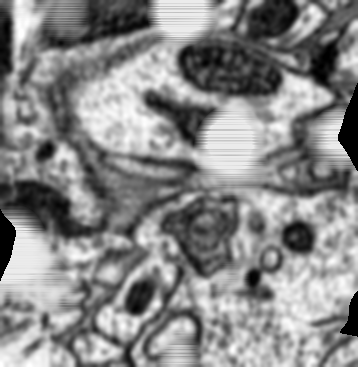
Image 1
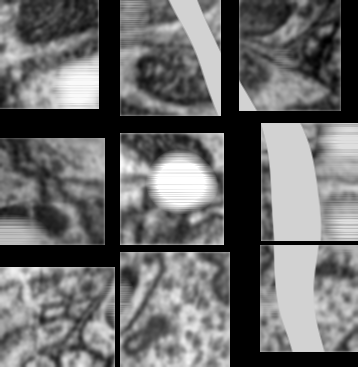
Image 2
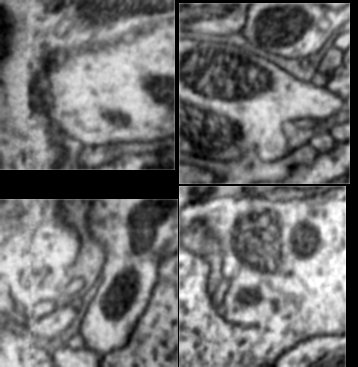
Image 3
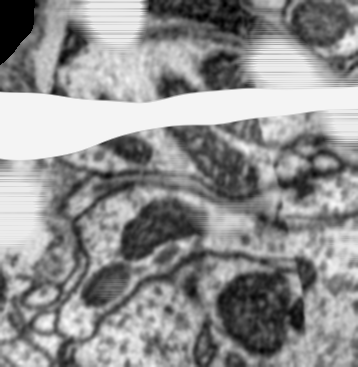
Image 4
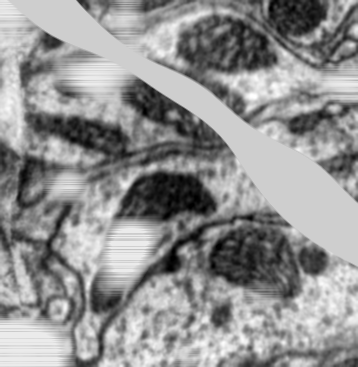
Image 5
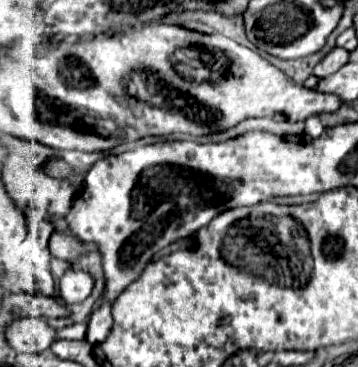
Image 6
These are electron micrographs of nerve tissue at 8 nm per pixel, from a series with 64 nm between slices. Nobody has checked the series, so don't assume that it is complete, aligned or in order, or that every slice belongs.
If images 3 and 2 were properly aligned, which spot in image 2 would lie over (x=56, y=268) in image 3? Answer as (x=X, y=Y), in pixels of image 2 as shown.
(x=64, y=272)

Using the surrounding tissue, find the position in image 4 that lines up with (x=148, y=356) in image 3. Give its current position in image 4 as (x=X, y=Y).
(x=114, y=353)

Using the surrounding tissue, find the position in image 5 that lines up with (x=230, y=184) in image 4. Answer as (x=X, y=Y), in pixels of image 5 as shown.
(x=212, y=144)

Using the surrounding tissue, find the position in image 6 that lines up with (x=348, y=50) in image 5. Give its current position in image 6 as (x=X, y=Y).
(x=341, y=60)

